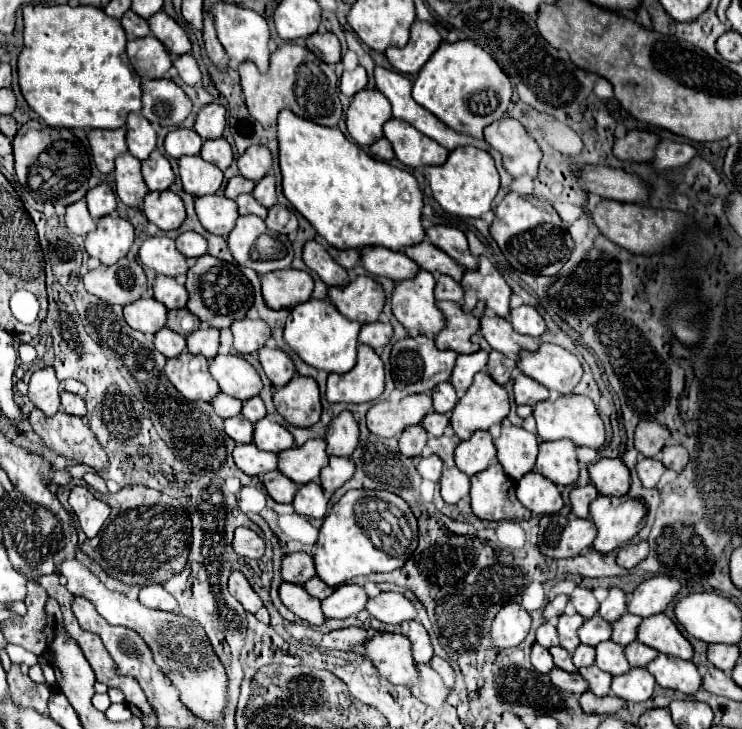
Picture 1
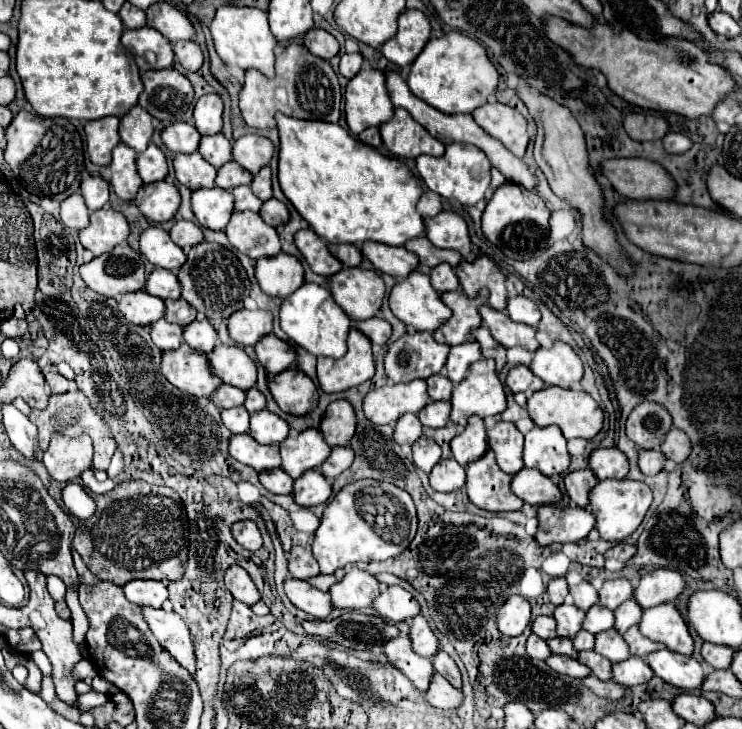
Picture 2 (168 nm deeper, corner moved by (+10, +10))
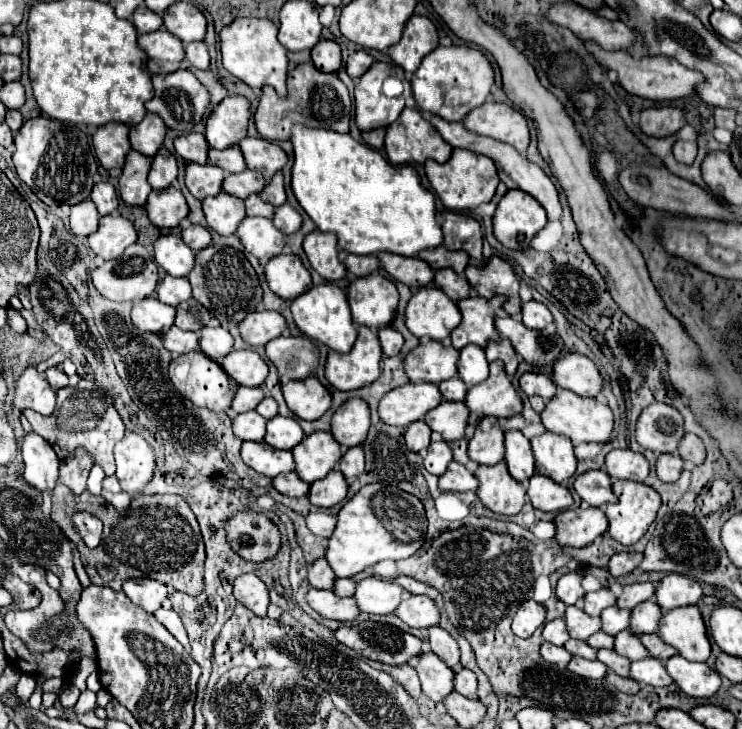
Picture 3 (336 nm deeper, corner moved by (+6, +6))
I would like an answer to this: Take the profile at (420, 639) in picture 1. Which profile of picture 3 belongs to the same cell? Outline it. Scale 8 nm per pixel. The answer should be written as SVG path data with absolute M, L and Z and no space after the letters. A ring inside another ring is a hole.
M430 627L428 629L430 635L428 635L428 643L430 643L430 649L450 667L458 665L460 661L460 649L458 649L458 643L456 639L444 631L442 627Z

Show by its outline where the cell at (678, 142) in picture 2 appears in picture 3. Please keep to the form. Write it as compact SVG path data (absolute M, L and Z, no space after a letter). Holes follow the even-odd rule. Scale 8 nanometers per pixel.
M676 141L674 143L674 157L680 163L692 165L696 159L696 141Z

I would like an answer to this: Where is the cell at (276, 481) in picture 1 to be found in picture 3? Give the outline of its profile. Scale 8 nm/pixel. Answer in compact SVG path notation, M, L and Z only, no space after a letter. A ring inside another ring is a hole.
M284 473L274 477L274 487L288 497L302 497L302 495L308 495L310 491L310 483L302 481L296 473Z

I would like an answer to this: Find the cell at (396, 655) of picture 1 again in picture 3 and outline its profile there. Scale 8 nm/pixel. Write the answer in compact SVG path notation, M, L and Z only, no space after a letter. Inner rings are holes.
M432 651L418 655L410 663L418 671L424 695L432 701L440 703L454 691L454 671Z

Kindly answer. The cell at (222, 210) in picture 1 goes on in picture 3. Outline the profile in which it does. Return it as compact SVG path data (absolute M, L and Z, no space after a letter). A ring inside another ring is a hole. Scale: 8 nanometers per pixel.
M220 191L216 197L208 197L202 201L202 209L206 215L206 223L212 231L220 235L236 233L240 221L246 217L244 201Z

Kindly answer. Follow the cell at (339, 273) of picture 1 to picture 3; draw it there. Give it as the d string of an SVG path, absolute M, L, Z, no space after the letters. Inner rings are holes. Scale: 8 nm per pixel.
M312 231L304 239L304 251L310 265L328 281L338 281L346 275L346 267L338 261L334 233Z

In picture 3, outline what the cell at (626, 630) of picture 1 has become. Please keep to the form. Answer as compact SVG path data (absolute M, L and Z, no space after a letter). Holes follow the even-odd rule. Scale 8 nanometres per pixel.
M644 601L642 605L636 605L632 609L632 621L630 621L630 631L642 635L642 633L656 633L658 631L658 621L662 619L662 609L654 601Z

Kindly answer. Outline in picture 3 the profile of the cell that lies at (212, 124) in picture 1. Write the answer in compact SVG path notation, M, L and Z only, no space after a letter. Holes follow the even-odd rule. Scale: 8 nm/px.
M230 95L214 107L206 121L206 139L214 149L226 149L246 137L252 117L250 101L242 95Z

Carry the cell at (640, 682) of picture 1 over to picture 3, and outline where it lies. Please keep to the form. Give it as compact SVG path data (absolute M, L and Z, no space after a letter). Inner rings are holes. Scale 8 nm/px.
M646 657L642 661L634 661L630 669L630 677L636 679L638 683L654 685L654 687L666 687L672 685L672 677L666 673L666 667L662 661L654 657Z

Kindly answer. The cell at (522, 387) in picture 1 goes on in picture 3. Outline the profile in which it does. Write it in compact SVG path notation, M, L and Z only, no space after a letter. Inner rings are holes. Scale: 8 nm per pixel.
M524 373L522 379L520 379L520 389L526 393L526 395L540 395L542 399L550 399L556 395L556 385L554 381L544 375L544 373Z

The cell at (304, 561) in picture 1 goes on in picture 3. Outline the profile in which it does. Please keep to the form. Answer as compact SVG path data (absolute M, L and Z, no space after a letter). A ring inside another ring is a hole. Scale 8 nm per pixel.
M318 559L308 567L308 581L316 589L332 589L334 581L336 581L336 575L330 569L326 559Z

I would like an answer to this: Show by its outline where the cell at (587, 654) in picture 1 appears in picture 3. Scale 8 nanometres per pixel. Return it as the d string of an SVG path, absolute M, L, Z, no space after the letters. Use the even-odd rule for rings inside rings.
M598 631L598 633L594 633L590 639L588 639L588 645L592 645L592 647L596 647L596 649L612 649L614 647L614 637L612 635L608 635L608 633L604 633L604 631Z

